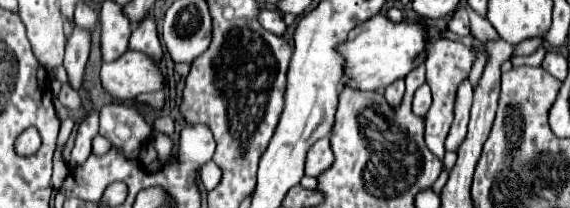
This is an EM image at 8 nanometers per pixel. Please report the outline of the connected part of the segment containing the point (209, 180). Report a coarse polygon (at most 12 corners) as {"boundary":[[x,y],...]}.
{"boundary":[[213,161],[201,167],[201,183],[205,189],[217,187],[221,169]]}

